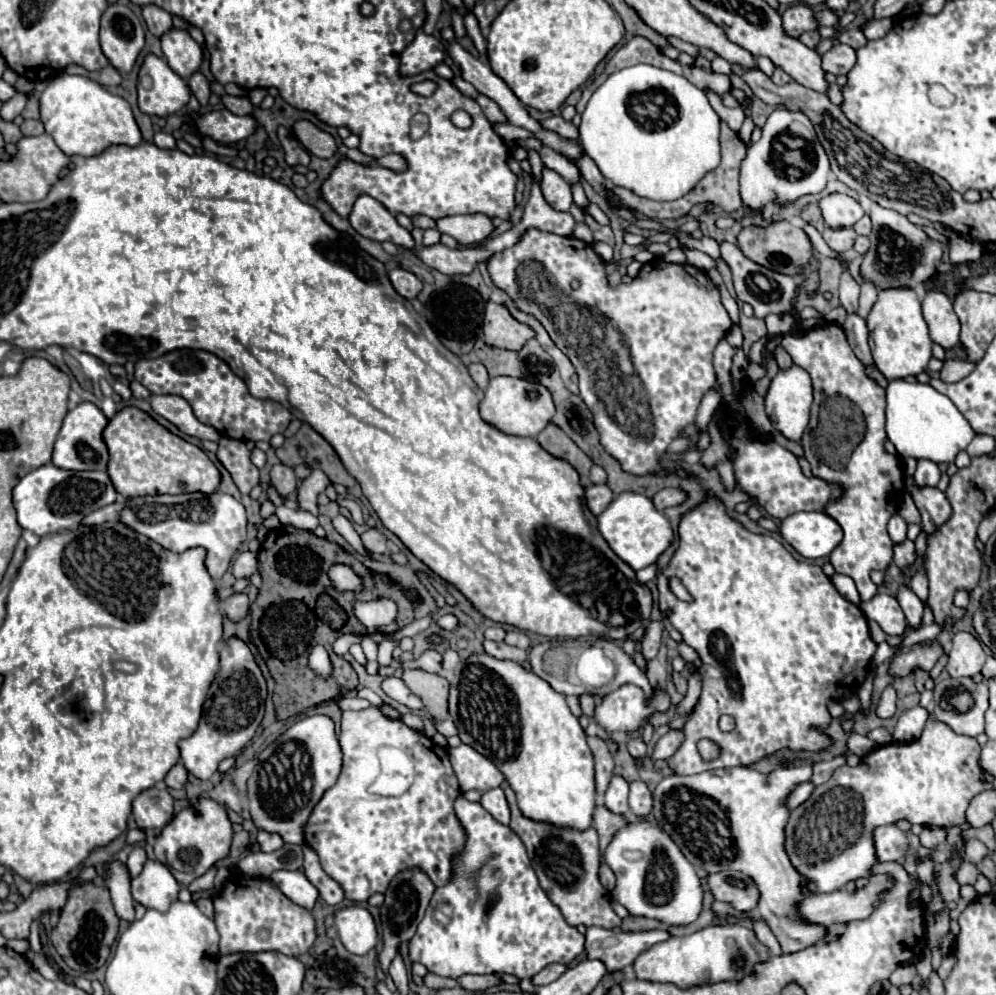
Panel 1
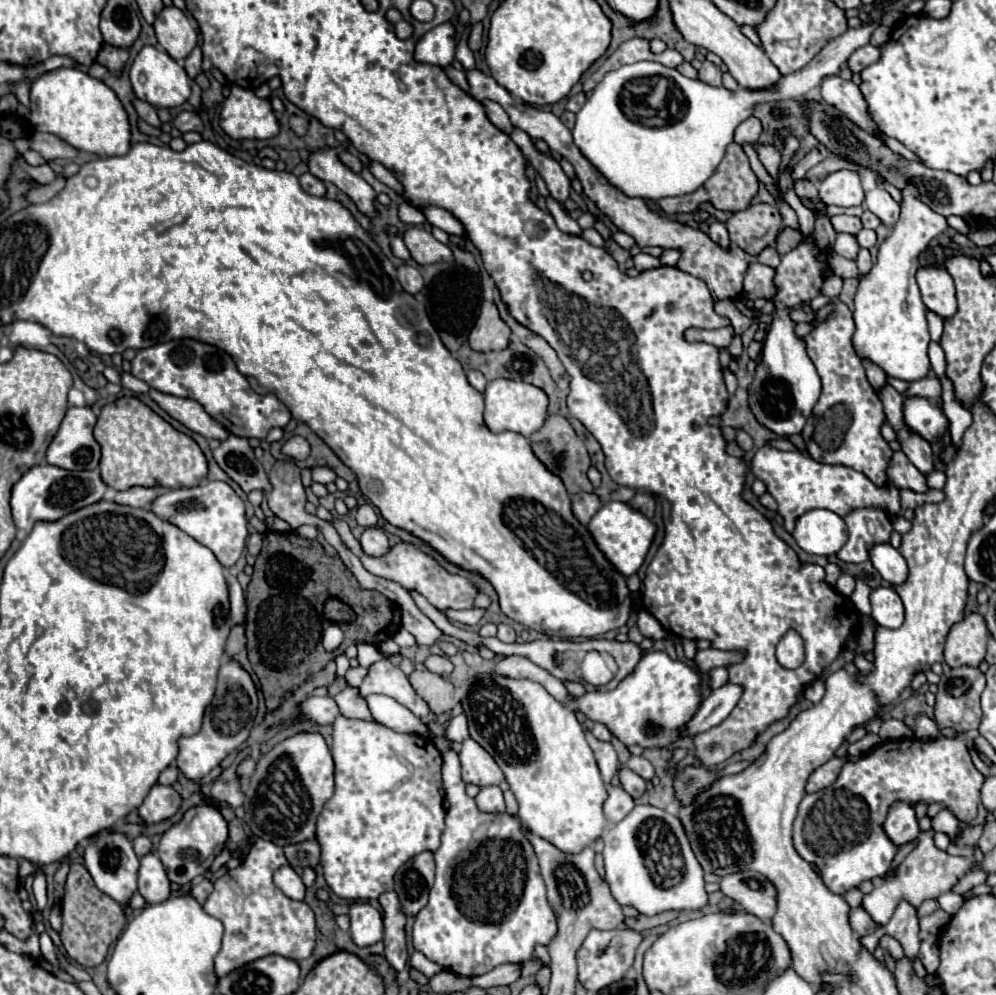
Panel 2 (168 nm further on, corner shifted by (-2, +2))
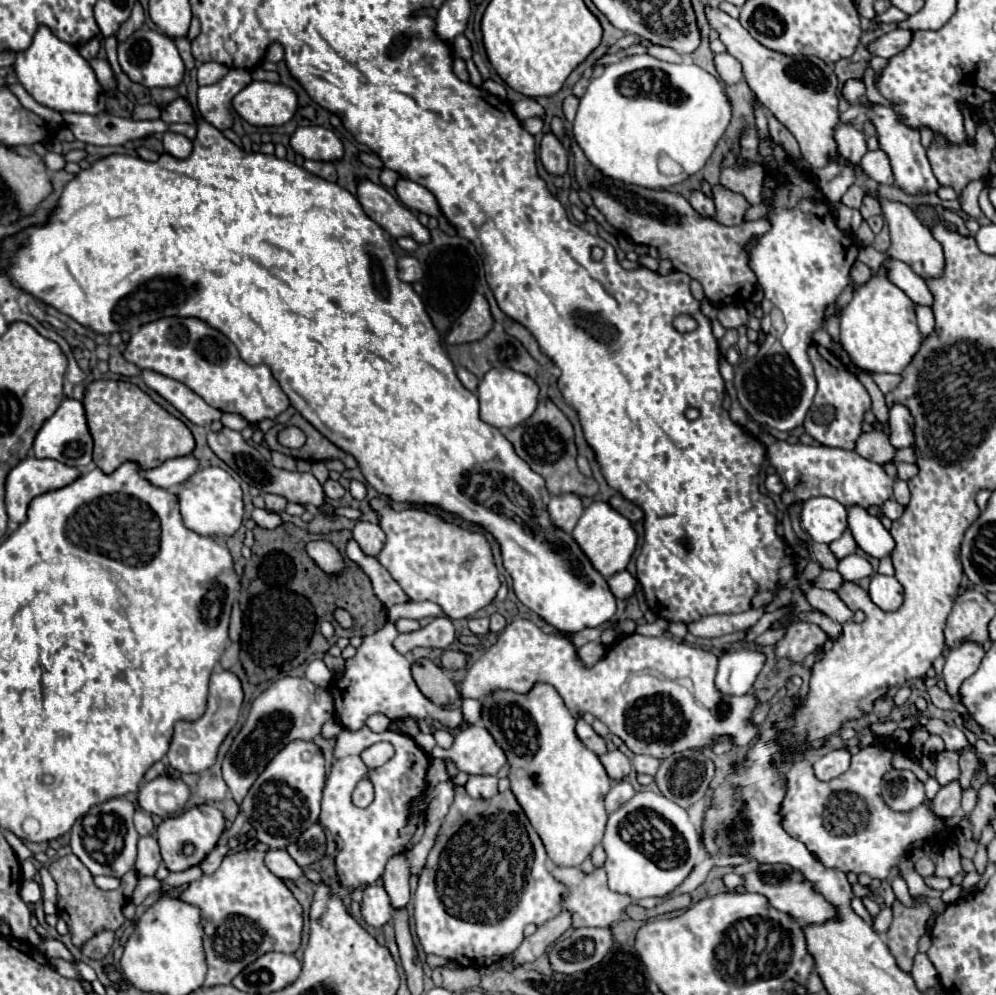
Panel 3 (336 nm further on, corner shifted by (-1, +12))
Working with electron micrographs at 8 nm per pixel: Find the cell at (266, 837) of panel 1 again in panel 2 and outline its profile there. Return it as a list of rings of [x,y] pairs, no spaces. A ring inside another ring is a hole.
[[[256,839],[252,845],[246,861],[226,871],[216,883],[214,891],[204,903],[204,911],[224,925],[224,939],[222,949],[216,955],[216,975],[222,977],[234,967],[242,963],[250,963],[254,959],[266,955],[282,955],[294,961],[306,959],[312,955],[314,941],[316,941],[316,921],[314,911],[304,901],[288,899],[274,883],[272,873],[280,865],[286,863],[282,847],[274,845],[272,841]]]

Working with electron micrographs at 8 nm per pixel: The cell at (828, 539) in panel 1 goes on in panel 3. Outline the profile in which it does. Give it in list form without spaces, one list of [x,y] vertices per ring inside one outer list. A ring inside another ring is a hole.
[[[811,497],[801,511],[801,529],[817,543],[833,543],[847,529],[845,507],[831,497]]]

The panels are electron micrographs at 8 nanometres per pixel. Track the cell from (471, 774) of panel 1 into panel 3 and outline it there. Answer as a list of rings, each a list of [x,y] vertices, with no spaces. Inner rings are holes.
[[[469,727],[455,733],[453,745],[449,749],[435,747],[433,757],[451,761],[457,771],[469,775],[497,775],[507,763],[503,749],[485,727]]]

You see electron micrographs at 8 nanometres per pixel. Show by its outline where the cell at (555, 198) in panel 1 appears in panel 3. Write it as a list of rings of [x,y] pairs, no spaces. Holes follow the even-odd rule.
[[[551,131],[541,139],[539,157],[551,175],[563,175],[567,171],[567,151]]]

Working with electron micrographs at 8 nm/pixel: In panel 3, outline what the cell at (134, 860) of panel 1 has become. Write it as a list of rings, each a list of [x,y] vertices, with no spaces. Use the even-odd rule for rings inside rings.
[[[143,809],[135,811],[135,829],[139,835],[149,835],[153,831],[153,821],[151,815],[143,813]]]

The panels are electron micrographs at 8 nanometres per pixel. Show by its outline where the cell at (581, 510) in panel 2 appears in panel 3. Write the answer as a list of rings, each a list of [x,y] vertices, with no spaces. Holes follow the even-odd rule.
[[[571,493],[553,495],[551,501],[547,503],[547,511],[549,511],[549,519],[553,527],[565,533],[571,533],[583,513],[583,505],[577,495],[571,495]]]

